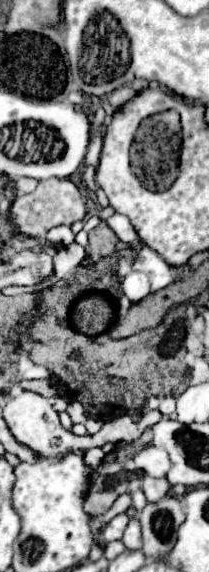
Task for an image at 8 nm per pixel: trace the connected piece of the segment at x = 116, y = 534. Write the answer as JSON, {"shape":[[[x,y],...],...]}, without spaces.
{"shape":[[[125,513],[117,515],[115,519],[111,519],[107,525],[105,525],[105,531],[103,531],[103,539],[109,543],[109,541],[117,541],[123,537],[123,531],[127,527],[127,521],[129,517]]]}

